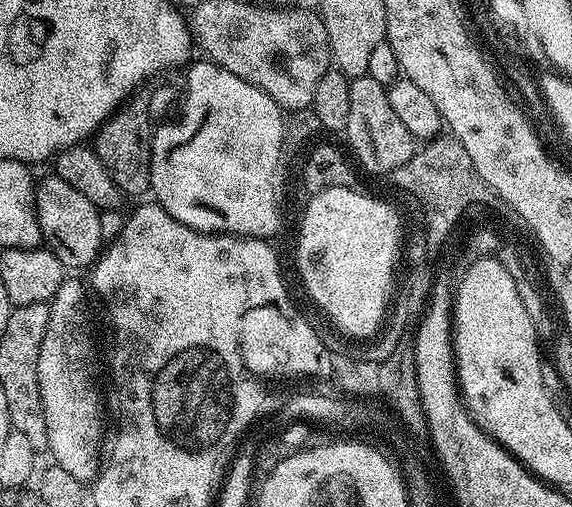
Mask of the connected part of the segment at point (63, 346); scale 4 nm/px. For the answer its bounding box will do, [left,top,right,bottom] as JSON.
[37,277,105,481]

